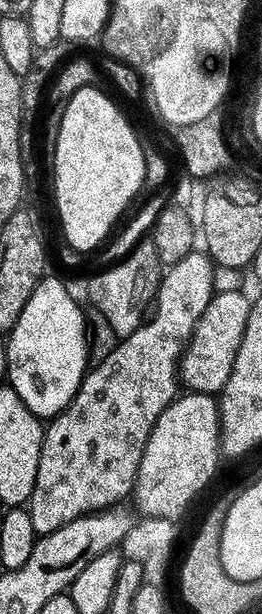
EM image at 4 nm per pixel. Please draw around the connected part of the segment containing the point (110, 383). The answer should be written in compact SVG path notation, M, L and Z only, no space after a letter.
M193 251L186 255L184 259L179 259L173 265L167 266L166 272L161 279L160 289L156 293L154 312L151 316L145 320L143 325L139 325L129 337L117 340L114 351L110 351L110 355L106 355L106 359L102 359L102 363L92 365L85 372L82 383L74 395L74 399L57 417L53 417L47 422L44 431L44 442L42 443L42 455L38 459L38 479L34 479L34 491L26 506L30 515L30 523L34 523L34 531L37 535L57 531L64 524L68 524L71 520L78 519L80 516L86 516L88 513L98 513L100 510L119 506L124 501L123 497L127 498L131 494L133 487L136 486L138 463L142 459L142 451L146 447L146 439L150 439L150 431L154 427L158 415L162 415L162 411L166 411L168 404L176 400L178 396L178 388L176 389L176 385L178 386L178 362L184 350L188 348L189 341L192 340L192 332L196 326L196 320L200 318L202 311L206 311L206 307L212 301L212 294L214 292L213 272L213 260L204 251L201 251L201 253L200 251Z

